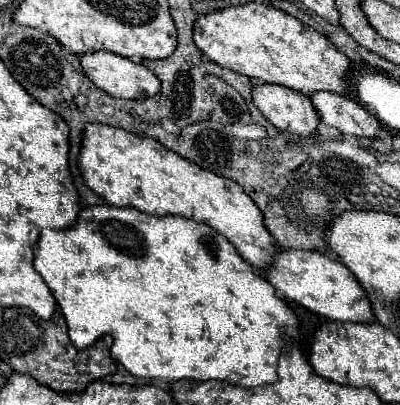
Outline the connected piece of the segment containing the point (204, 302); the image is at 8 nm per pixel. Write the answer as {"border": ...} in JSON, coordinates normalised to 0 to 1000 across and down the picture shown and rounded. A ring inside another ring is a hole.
{"border":[[[220,509],[210,519],[195,523],[190,548],[165,563],[165,568],[105,568],[95,598],[85,602],[85,667],[110,686],[110,696],[120,701],[125,721],[135,726],[165,800],[170,800],[170,830],[180,840],[185,854],[195,854],[200,864],[220,859],[235,849],[235,840],[245,840],[260,825],[275,825],[283,835],[283,849],[275,859],[278,881],[300,894],[325,923],[345,928],[345,933],[375,933],[375,938],[460,938],[460,933],[480,933],[490,943],[510,943],[510,938],[565,938],[580,948],[600,948],[610,958],[635,958],[635,953],[655,953],[655,948],[680,948],[690,943],[695,923],[690,923],[690,889],[700,874],[700,859],[715,844],[735,844],[745,835],[745,790],[740,775],[725,765],[725,756],[700,741],[690,731],[690,716],[655,686],[640,677],[640,662],[630,662],[620,647],[610,647],[585,607],[575,598],[560,593],[555,578],[545,578],[540,568],[530,568],[525,558],[480,548],[470,538],[455,533],[380,533],[380,528],[360,528],[345,514],[300,514],[300,509]]]}

